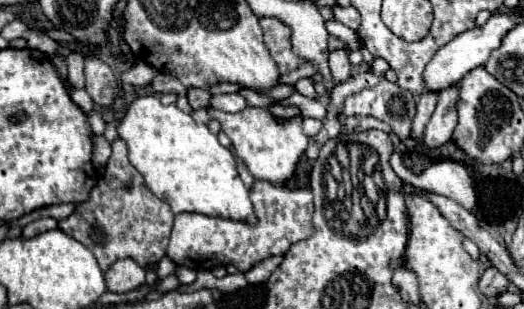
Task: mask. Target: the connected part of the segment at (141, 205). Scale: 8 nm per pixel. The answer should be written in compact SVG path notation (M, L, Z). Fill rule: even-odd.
M123 139L113 141L105 175L95 183L91 193L97 193L99 201L91 195L87 201L79 203L73 215L59 221L59 229L81 241L97 257L103 271L119 259L133 259L141 267L153 267L165 257L173 213L165 201L157 199L147 189L143 175L129 163L127 143Z

